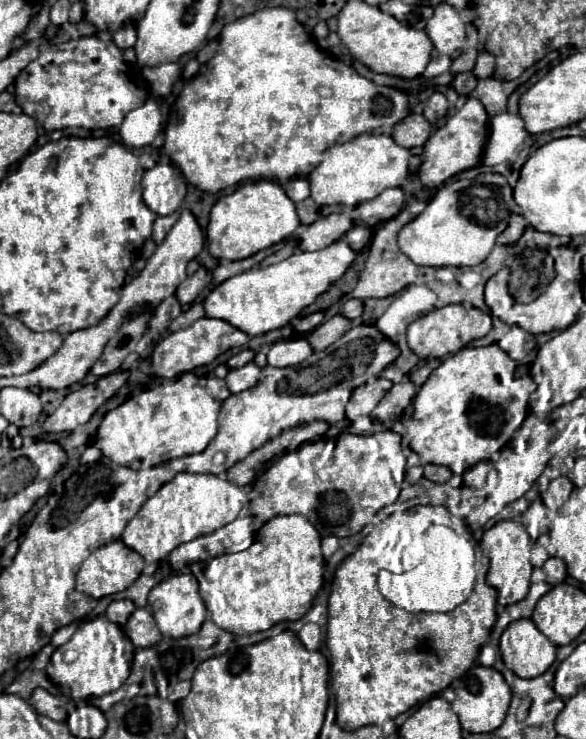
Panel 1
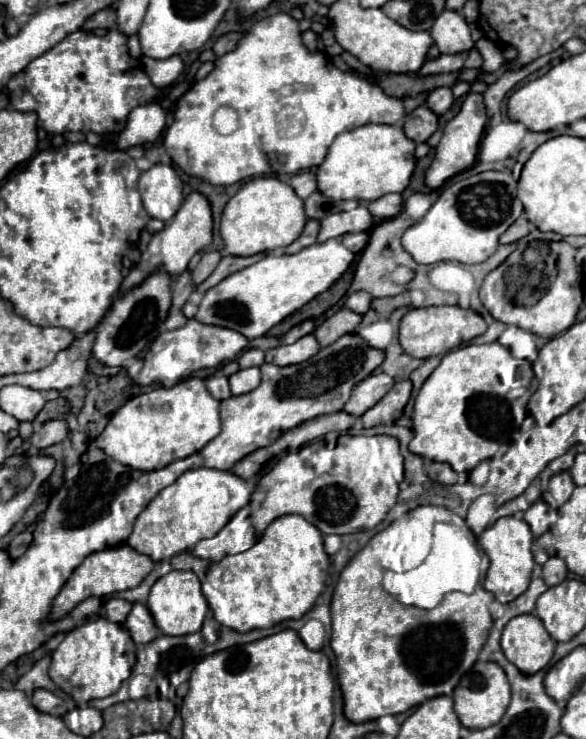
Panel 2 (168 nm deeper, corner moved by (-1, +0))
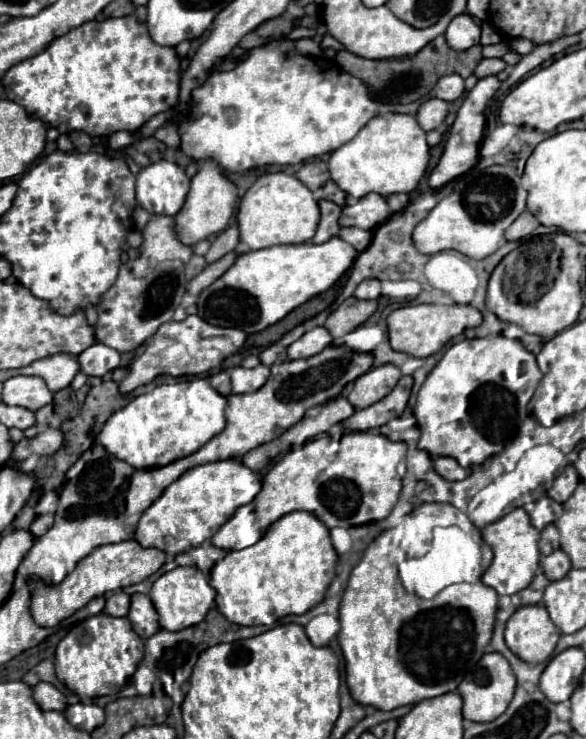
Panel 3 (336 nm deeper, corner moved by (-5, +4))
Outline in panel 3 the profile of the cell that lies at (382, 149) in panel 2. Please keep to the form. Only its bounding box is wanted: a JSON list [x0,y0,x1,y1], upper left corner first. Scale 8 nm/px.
[329,114,429,198]

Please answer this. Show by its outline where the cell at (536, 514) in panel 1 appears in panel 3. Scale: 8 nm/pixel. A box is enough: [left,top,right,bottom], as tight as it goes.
[529,496,563,530]

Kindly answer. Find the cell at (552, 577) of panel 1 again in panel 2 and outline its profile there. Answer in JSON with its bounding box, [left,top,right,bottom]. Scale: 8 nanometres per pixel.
[543,556,567,586]

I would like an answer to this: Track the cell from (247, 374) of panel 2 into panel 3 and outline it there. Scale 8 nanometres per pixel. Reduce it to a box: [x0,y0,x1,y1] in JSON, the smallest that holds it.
[231,364,269,394]

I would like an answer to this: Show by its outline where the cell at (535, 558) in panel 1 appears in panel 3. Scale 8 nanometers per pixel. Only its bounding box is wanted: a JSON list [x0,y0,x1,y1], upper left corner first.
[539,526,557,556]

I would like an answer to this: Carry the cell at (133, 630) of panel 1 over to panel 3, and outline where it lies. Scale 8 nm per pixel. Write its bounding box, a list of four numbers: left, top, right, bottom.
[129,594,159,638]

